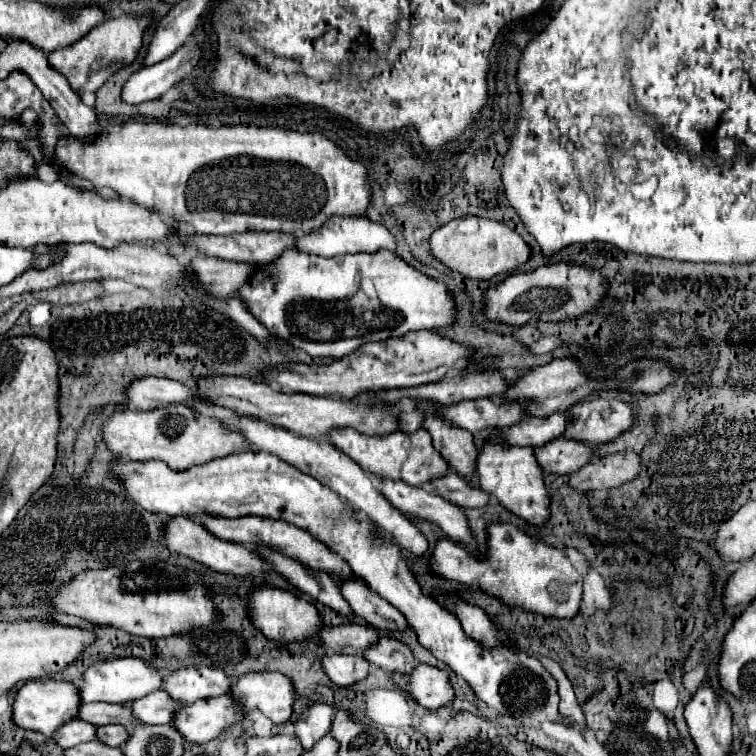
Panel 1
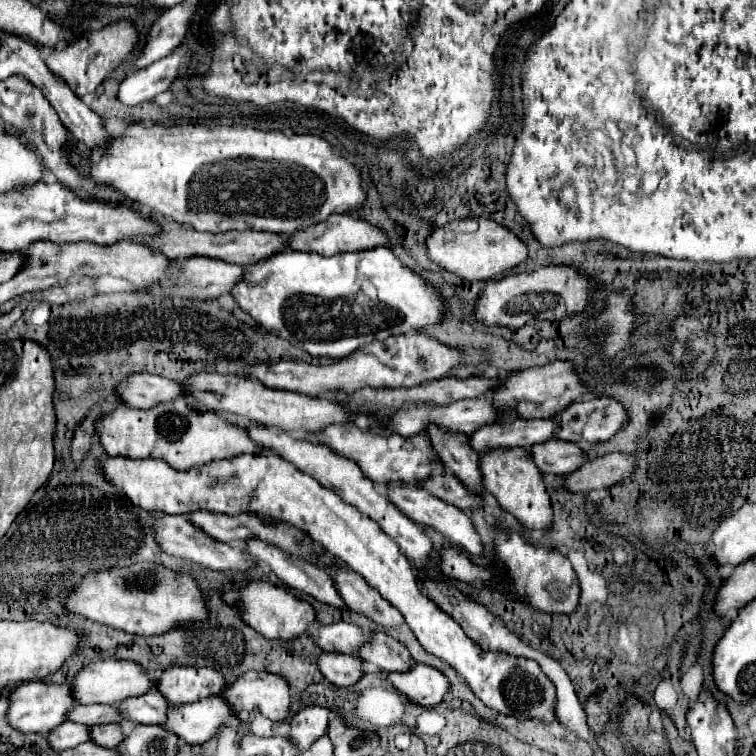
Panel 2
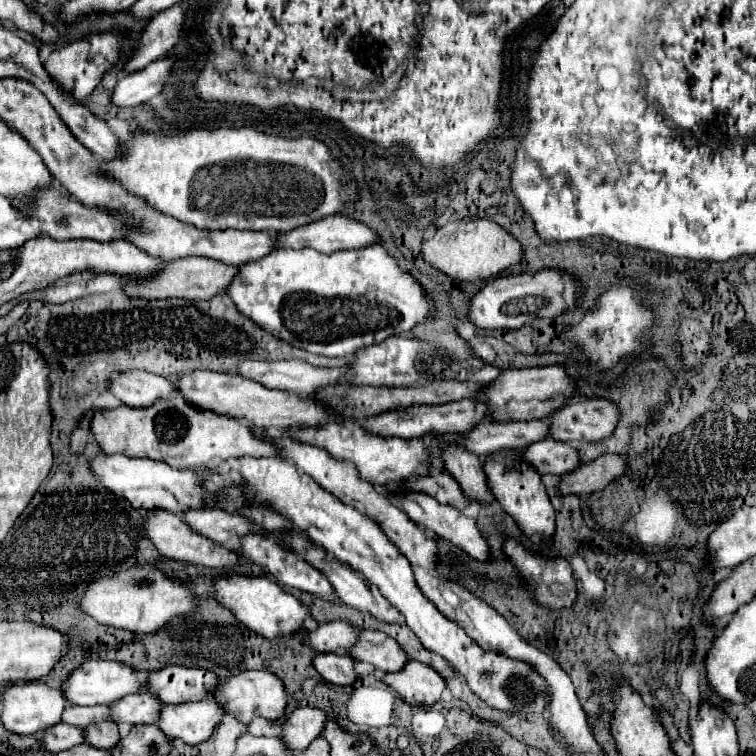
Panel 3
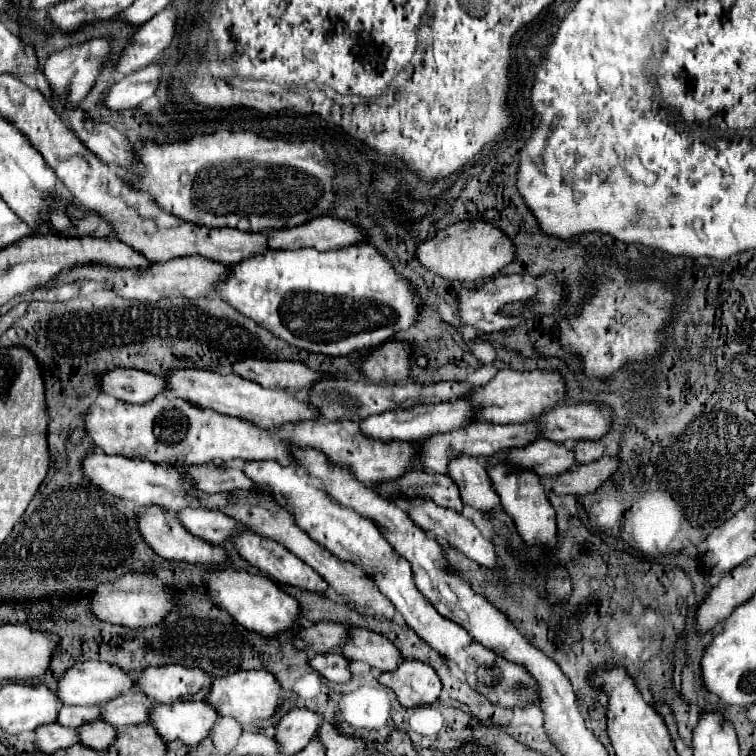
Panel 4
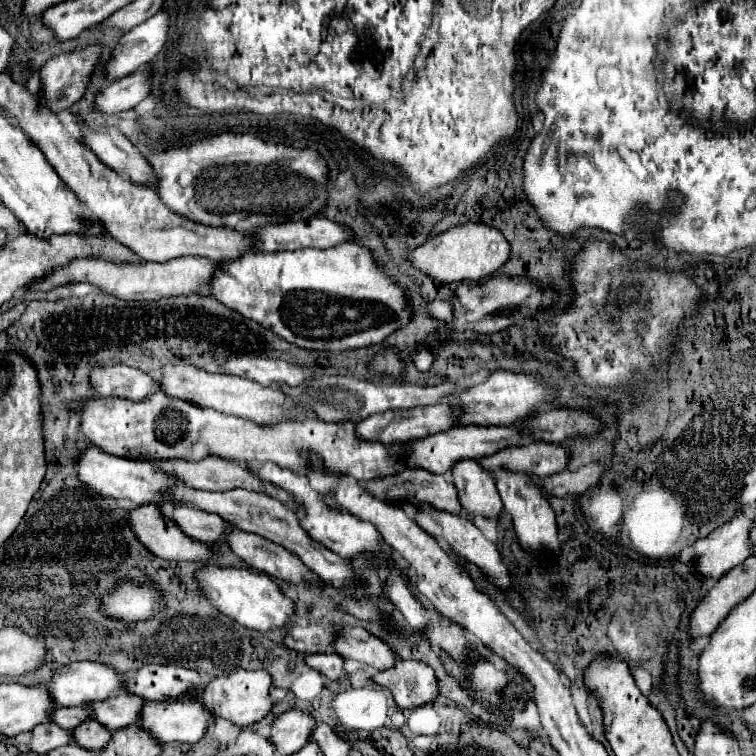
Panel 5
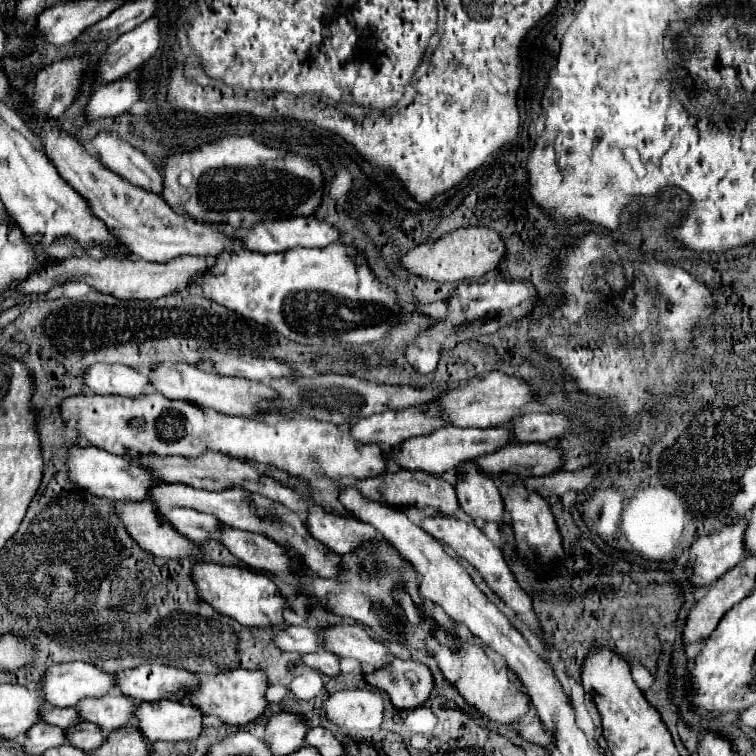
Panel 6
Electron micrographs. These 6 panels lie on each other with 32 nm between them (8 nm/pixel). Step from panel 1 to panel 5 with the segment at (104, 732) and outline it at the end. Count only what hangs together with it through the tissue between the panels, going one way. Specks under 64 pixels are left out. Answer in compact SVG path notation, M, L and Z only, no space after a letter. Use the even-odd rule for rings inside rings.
M86 720L84 724L80 724L72 730L72 742L90 752L98 752L98 748L102 748L110 740L110 736L112 736L112 732L94 720Z

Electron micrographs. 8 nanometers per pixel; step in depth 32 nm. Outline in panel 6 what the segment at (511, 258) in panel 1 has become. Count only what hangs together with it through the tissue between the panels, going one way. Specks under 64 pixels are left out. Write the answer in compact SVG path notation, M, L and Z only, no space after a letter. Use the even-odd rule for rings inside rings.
M462 228L456 230L436 242L426 242L412 248L406 256L400 258L400 266L418 278L436 280L436 282L460 282L460 280L478 280L486 272L494 270L498 262L504 258L504 242L498 232L488 228Z

